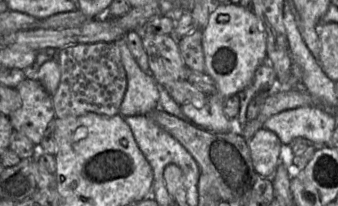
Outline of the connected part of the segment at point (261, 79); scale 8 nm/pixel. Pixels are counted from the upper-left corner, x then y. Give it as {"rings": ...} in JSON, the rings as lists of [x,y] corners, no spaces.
{"rings":[[[270,62],[261,64],[255,72],[252,83],[241,93],[236,94],[240,97],[240,110],[237,119],[241,129],[245,127],[247,120],[247,109],[249,103],[255,95],[261,91],[267,91],[269,95],[273,91],[278,91],[278,79]]]}

